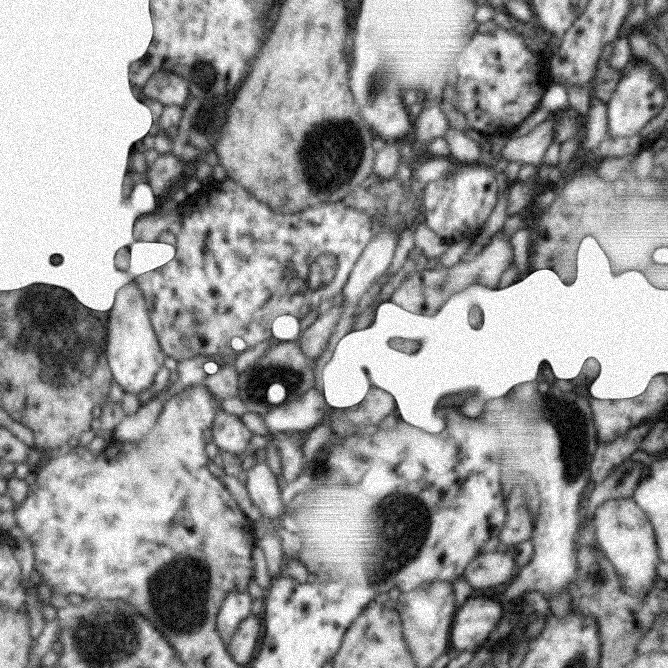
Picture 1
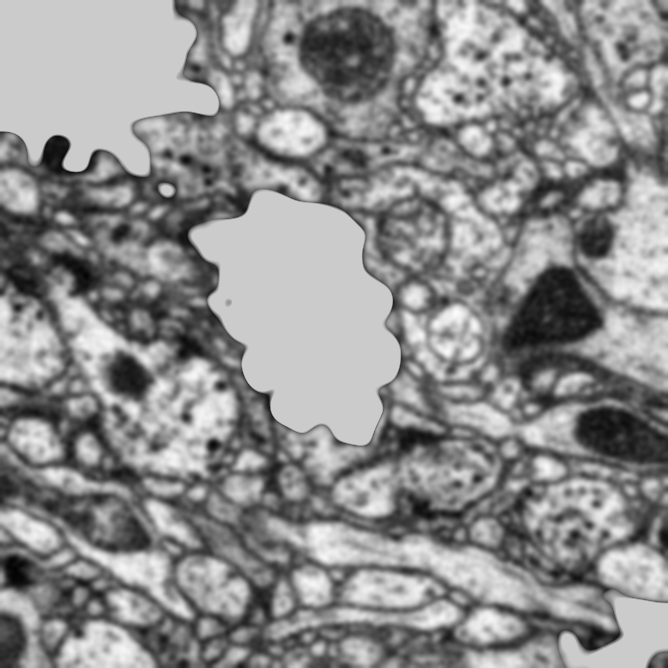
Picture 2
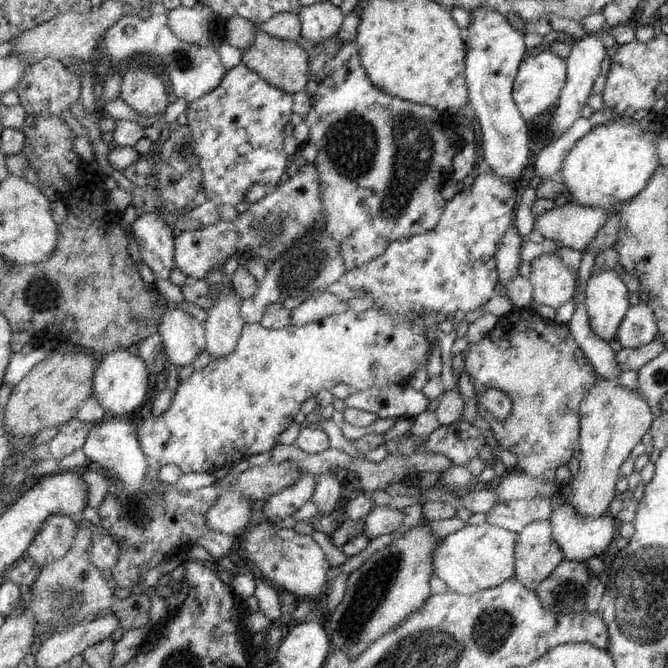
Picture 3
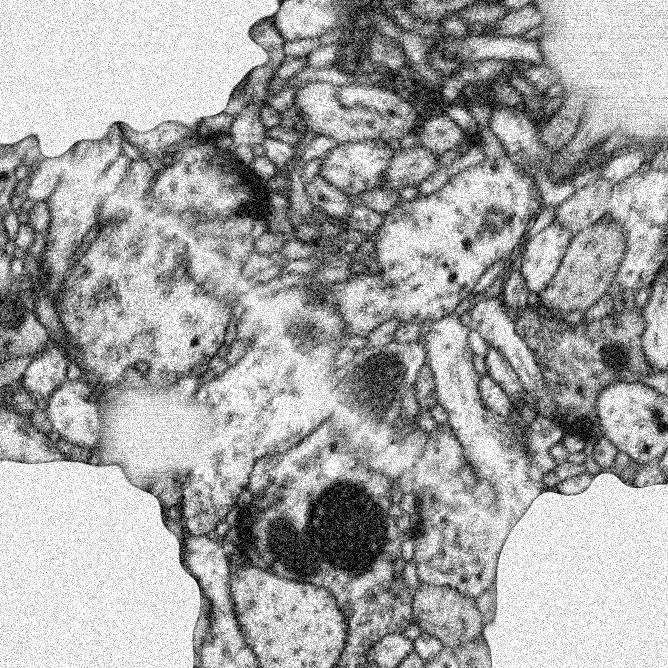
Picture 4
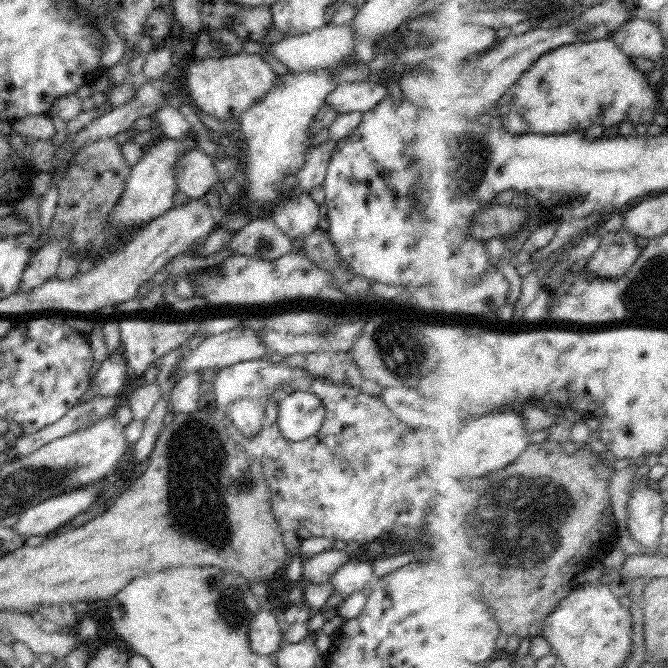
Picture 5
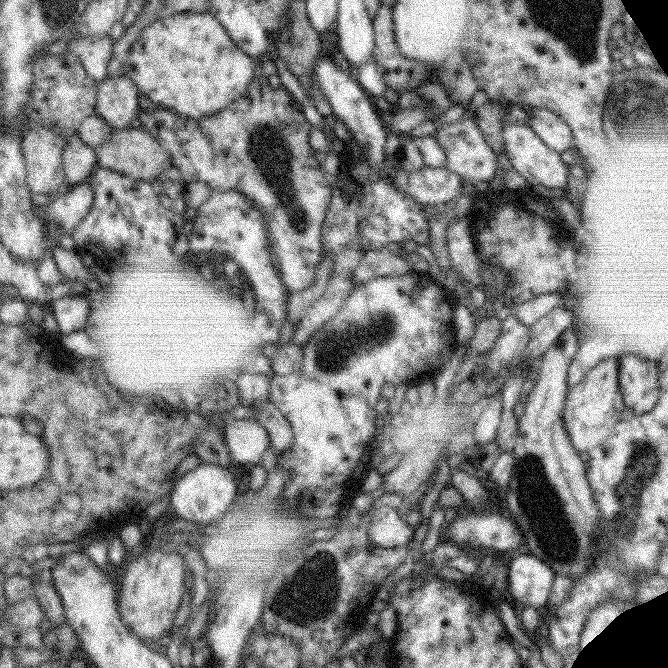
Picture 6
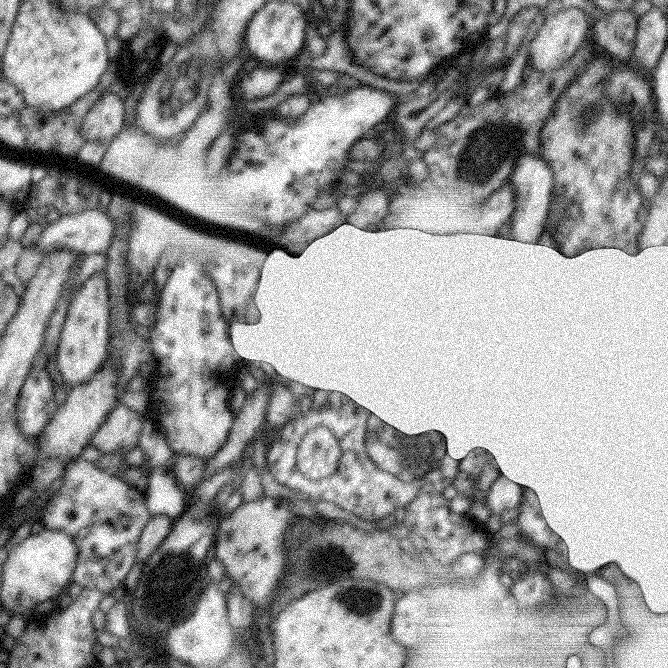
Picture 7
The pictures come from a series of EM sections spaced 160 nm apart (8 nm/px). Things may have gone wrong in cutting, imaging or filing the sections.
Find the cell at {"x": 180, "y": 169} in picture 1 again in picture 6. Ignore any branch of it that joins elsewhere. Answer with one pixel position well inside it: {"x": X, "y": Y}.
{"x": 71, "y": 313}

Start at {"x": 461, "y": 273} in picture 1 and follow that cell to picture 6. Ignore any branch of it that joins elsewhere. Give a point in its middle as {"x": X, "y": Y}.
{"x": 397, "y": 330}

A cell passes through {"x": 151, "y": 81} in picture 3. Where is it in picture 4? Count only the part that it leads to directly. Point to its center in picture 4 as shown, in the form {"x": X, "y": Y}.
{"x": 511, "y": 456}

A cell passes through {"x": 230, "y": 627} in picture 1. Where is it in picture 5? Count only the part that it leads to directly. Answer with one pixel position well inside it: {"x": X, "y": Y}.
{"x": 617, "y": 253}

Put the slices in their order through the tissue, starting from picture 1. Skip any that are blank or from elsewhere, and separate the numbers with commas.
1, 5, 2, 7, 6, 3, 4

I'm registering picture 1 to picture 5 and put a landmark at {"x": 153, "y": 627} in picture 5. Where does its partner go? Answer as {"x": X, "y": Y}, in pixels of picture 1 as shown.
{"x": 235, "y": 4}

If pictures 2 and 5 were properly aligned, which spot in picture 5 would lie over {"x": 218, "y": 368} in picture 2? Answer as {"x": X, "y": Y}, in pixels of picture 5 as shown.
{"x": 395, "y": 269}

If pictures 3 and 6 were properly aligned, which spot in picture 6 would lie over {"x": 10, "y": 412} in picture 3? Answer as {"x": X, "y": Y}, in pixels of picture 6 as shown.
{"x": 142, "y": 604}

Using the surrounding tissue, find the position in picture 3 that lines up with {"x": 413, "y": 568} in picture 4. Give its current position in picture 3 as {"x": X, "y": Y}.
{"x": 293, "y": 100}

